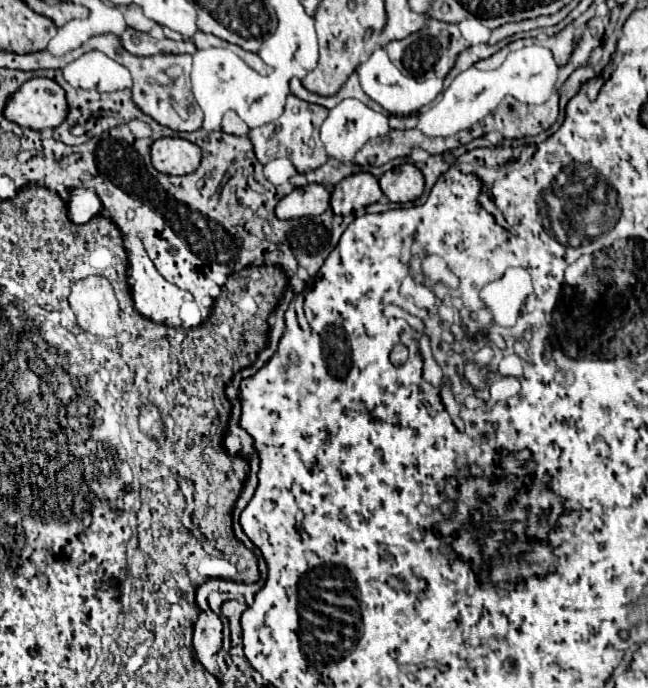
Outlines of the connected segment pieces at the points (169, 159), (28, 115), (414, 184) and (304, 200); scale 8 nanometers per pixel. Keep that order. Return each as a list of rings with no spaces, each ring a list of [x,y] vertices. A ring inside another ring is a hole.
[[[161,137],[151,145],[151,161],[165,175],[191,175],[199,169],[201,149],[181,137]]]
[[[35,77],[23,83],[9,107],[5,107],[5,117],[21,127],[41,131],[59,127],[69,115],[69,105],[65,91],[53,81]]]
[[[405,163],[397,169],[387,171],[379,179],[379,185],[381,185],[381,191],[389,197],[389,201],[407,203],[407,201],[415,201],[423,193],[425,181],[421,171],[415,165]]]
[[[305,185],[283,197],[275,209],[279,219],[299,219],[305,215],[321,215],[329,207],[329,189],[323,185]]]

